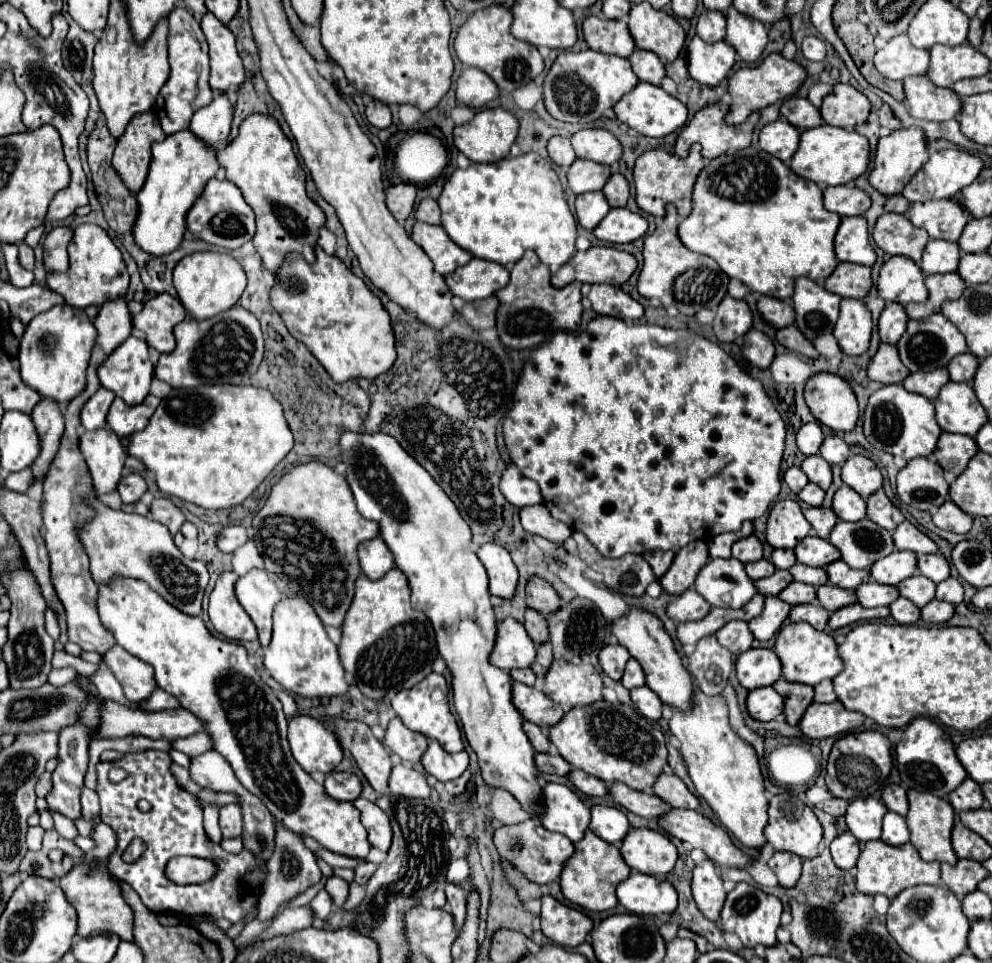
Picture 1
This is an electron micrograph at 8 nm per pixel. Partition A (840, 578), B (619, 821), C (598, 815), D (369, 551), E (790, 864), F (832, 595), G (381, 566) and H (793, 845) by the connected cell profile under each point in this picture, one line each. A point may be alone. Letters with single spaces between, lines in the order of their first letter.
A
B C
D G
E
F
H

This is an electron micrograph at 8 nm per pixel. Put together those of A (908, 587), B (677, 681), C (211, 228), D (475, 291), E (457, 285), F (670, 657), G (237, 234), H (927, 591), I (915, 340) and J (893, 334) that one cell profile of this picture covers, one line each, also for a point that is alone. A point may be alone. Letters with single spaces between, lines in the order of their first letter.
A H
B F
C G
D E
I
J

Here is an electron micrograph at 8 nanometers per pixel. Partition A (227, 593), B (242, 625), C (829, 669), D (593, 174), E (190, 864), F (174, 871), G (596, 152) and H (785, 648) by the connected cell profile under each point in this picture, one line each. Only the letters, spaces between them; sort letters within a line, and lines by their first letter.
A B
C H
D
E F
G

